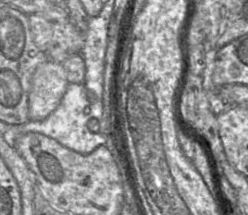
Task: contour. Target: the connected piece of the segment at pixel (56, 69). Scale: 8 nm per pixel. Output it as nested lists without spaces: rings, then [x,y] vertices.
[[[48,59],[39,65],[29,92],[29,120],[46,119],[59,106],[68,85],[62,63]]]

